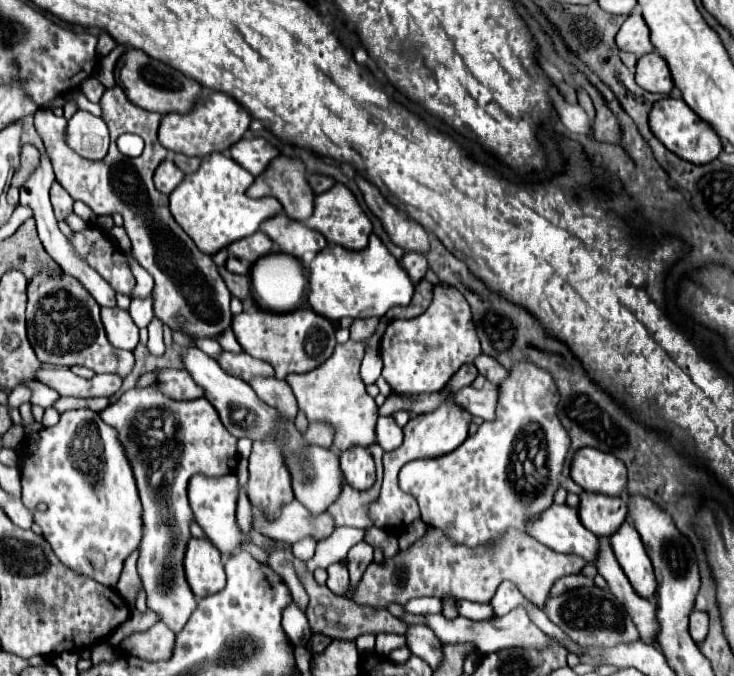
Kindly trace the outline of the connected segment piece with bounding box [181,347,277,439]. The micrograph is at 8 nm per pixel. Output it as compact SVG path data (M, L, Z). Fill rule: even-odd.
M183 347L181 349L181 361L185 365L185 371L195 379L195 383L199 387L203 387L205 399L217 409L217 413L221 417L221 423L225 425L225 429L231 435L235 435L235 437L263 439L273 429L275 419L277 419L277 411L271 409L269 405L265 405L255 395L255 391L249 387L247 381L225 373L215 359L211 359L207 353L203 353L197 347Z

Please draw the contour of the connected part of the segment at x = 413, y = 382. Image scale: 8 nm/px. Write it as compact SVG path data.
M437 285L429 309L407 321L391 321L381 339L383 379L395 395L421 395L441 391L461 365L473 363L481 345L471 319L469 303L449 285Z

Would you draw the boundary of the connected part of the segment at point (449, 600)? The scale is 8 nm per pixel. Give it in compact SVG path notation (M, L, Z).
M447 595L447 597L443 597L441 599L443 601L443 617L447 617L447 619L455 619L455 617L459 617L459 611L457 611L457 599L453 597L453 595Z

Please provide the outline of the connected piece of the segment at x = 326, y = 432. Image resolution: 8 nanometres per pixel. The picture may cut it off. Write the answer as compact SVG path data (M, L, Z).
M311 423L309 425L309 431L305 433L305 443L307 445L319 445L319 447L331 447L333 445L333 435L331 435L333 431L331 429L327 429L325 425L321 425L319 427L319 423Z

